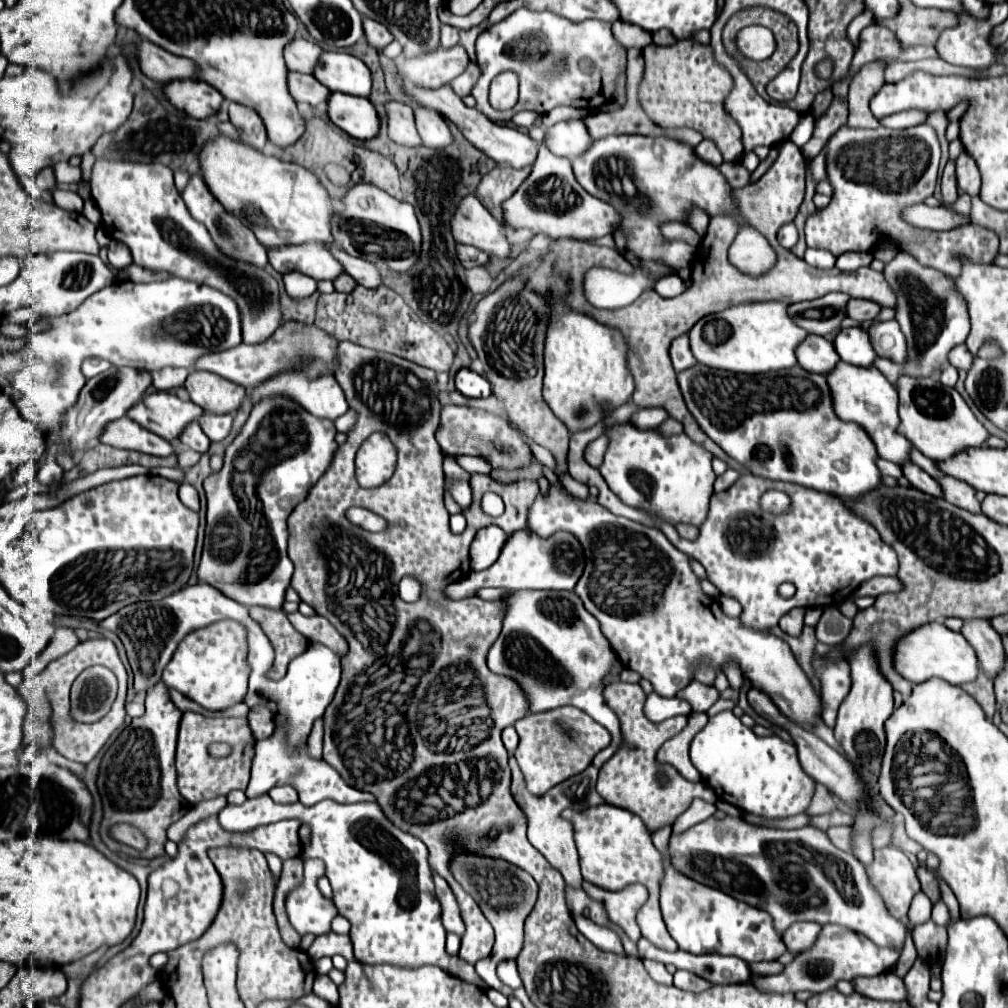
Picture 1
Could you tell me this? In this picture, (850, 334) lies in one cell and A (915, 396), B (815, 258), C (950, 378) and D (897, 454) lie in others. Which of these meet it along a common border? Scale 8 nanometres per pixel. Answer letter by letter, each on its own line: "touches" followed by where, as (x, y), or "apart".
A: apart
B: apart
C: apart
D: touches (856, 365)

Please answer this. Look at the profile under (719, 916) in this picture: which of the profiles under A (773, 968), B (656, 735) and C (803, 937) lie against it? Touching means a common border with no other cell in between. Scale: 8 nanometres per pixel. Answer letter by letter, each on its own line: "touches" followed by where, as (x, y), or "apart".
A: touches (763, 961)
B: touches (661, 828)
C: touches (784, 943)

